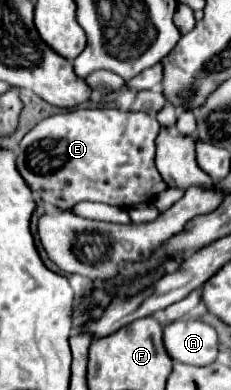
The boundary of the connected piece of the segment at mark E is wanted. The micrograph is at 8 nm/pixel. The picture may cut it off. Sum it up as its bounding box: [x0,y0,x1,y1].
[16,108,166,210]

